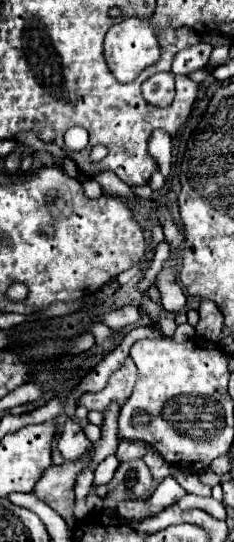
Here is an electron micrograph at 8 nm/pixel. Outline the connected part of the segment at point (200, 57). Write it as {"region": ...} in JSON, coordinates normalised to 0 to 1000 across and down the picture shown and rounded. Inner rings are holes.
{"region":[[[846,77],[838,85],[769,92],[744,103],[735,133],[744,137],[812,137],[812,133],[880,122],[889,107],[897,107],[897,96],[906,96],[906,85],[889,77]]]}

